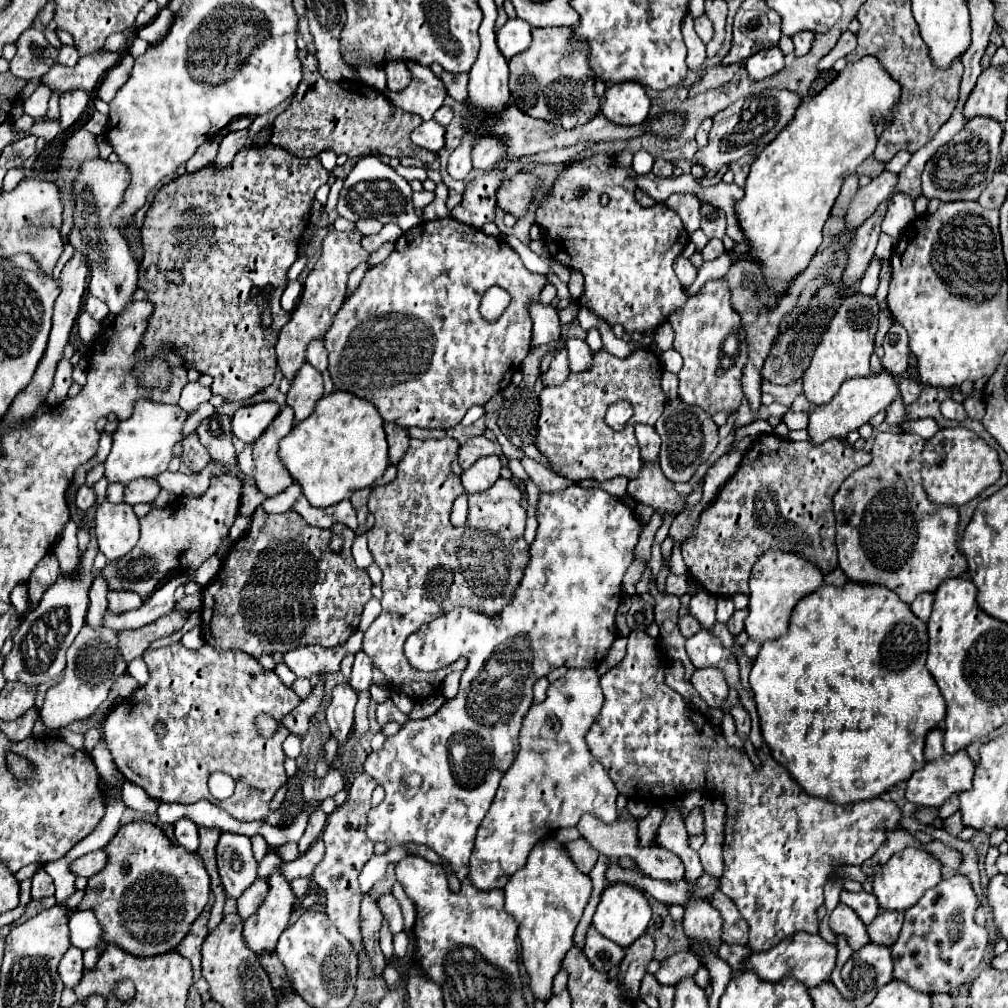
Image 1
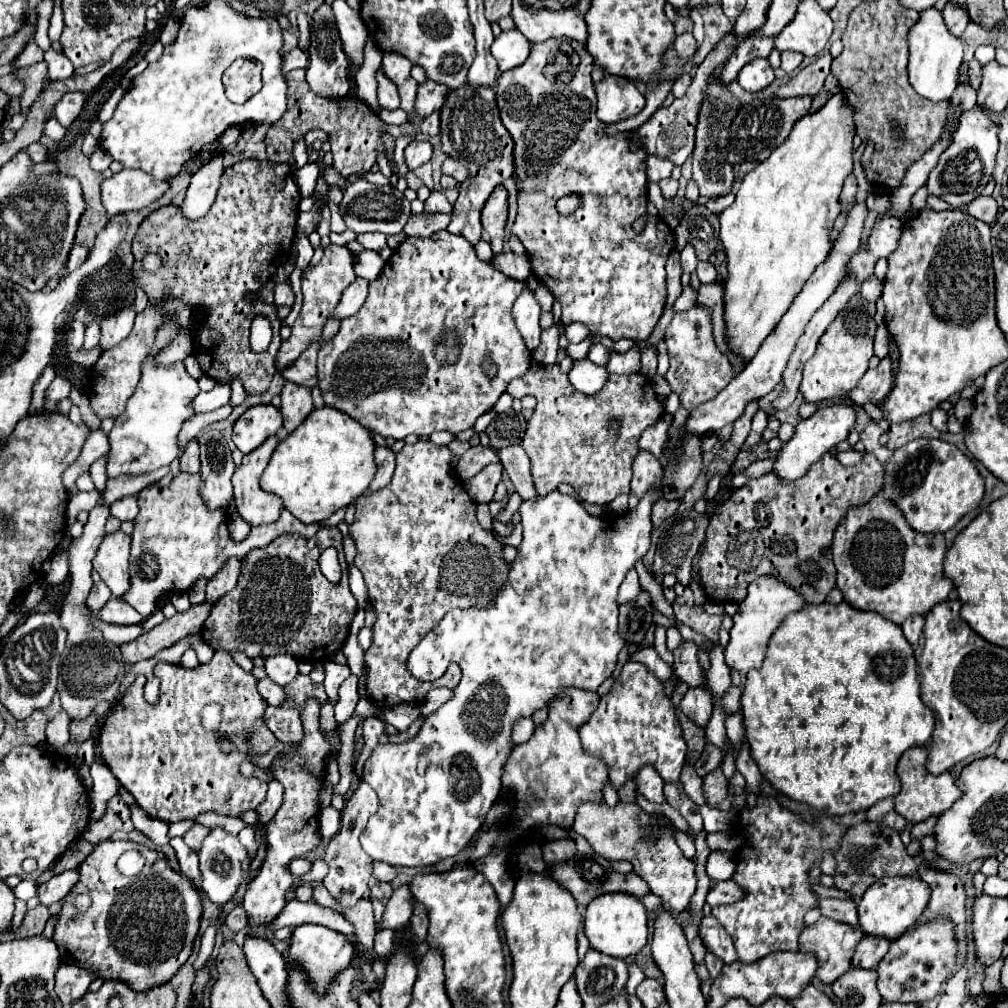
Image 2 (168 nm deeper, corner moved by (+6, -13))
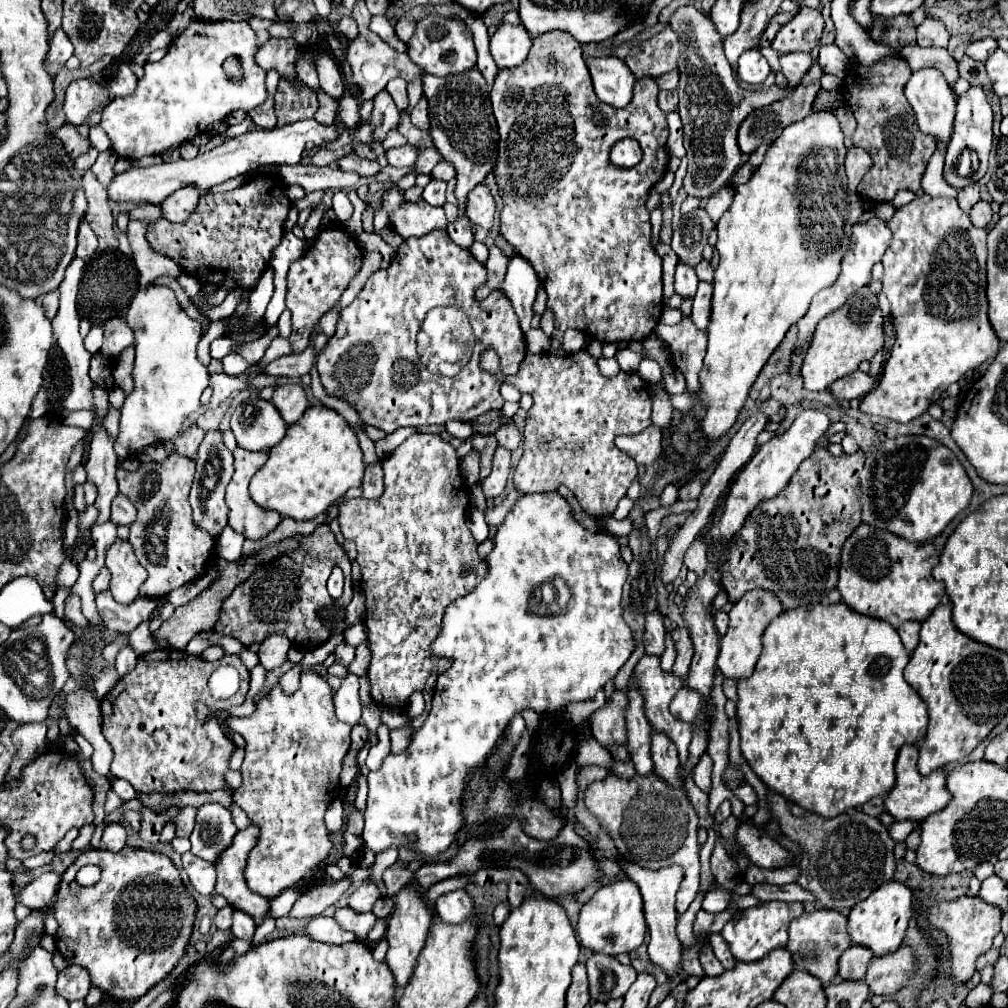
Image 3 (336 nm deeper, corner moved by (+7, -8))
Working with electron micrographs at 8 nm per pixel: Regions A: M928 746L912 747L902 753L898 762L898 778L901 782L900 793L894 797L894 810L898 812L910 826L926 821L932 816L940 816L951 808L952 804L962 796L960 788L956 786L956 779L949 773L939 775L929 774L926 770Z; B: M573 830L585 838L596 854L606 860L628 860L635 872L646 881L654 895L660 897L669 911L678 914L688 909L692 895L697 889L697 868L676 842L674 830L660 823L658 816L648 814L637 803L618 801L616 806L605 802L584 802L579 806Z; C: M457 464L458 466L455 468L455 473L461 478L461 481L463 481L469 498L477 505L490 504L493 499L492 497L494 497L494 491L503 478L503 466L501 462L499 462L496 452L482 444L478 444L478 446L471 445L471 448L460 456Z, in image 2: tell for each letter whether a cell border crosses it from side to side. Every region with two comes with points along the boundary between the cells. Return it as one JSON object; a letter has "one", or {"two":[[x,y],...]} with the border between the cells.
{"A":"one","B":"one","C":{"two":[[498,461],[489,463],[463,481]]}}

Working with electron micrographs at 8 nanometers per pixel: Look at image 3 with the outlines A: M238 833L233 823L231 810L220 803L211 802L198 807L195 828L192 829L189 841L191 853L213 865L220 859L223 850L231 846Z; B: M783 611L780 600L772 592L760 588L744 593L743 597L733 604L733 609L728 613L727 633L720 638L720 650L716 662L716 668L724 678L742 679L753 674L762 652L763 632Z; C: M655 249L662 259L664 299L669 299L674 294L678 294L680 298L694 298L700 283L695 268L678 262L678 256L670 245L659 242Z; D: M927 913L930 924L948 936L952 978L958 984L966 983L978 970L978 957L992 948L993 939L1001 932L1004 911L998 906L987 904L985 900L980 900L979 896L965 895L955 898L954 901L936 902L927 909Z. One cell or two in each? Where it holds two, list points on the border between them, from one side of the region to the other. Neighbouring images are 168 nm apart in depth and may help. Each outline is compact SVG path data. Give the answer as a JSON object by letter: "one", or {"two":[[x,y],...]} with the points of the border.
{"A":"one","B":"one","C":{"two":[[677,261],[673,276],[675,293]]},"D":"one"}

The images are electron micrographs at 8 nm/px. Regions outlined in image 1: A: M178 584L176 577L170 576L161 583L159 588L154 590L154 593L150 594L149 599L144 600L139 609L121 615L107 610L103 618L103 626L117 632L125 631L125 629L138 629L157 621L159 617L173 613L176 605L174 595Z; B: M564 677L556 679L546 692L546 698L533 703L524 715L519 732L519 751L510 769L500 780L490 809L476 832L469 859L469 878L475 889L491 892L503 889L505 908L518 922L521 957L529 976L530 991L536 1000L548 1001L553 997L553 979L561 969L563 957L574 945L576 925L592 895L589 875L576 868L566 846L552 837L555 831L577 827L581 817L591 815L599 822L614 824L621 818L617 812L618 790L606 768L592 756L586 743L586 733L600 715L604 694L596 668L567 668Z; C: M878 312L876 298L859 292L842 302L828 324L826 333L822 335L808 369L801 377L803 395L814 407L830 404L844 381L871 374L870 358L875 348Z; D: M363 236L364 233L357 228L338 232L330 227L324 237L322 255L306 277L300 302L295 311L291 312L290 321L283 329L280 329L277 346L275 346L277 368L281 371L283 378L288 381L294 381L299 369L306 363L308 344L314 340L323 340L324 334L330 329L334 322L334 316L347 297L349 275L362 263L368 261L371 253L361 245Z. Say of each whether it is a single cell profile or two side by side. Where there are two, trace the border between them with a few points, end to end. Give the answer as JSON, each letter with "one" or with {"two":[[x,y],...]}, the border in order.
{"A":"one","B":{"two":[[551,836],[541,838],[531,847],[527,854],[526,862],[507,881],[503,888]]},"C":"one","D":"one"}

